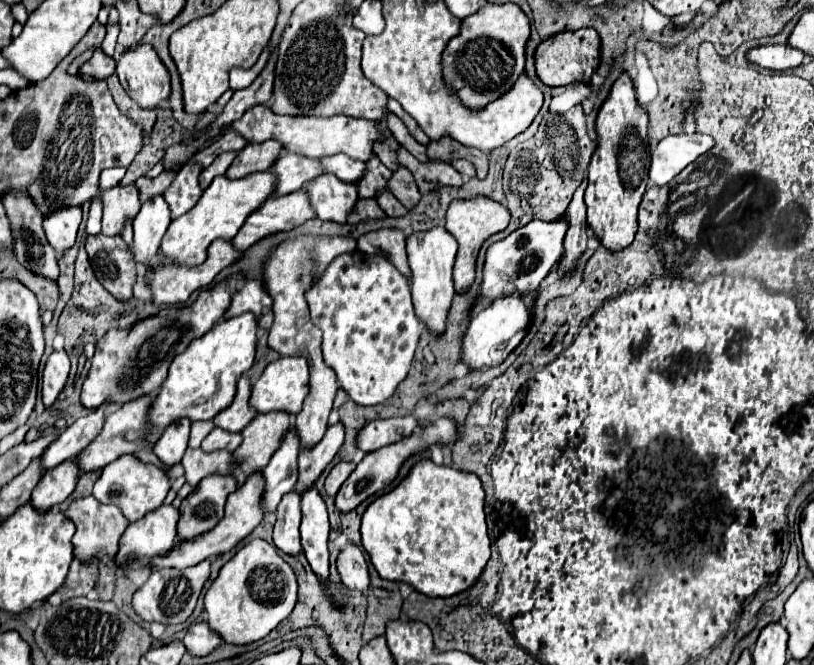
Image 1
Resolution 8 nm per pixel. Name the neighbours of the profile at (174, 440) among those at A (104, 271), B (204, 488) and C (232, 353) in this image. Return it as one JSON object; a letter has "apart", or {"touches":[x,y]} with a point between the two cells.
{"A":"apart","B":"apart","C":{"touches":[168,424]}}

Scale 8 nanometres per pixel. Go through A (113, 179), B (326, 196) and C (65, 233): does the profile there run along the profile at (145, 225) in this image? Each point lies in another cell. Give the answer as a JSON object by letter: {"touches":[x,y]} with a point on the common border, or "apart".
{"A":"apart","B":"apart","C":"apart"}

